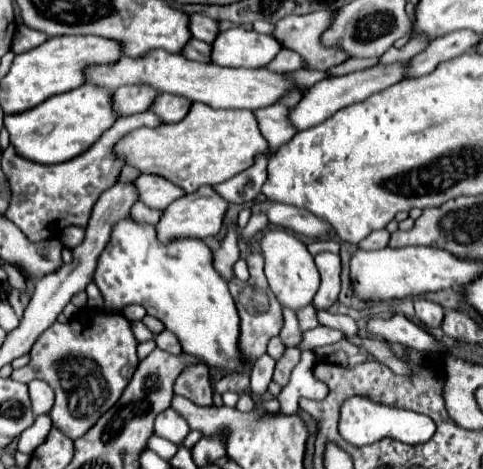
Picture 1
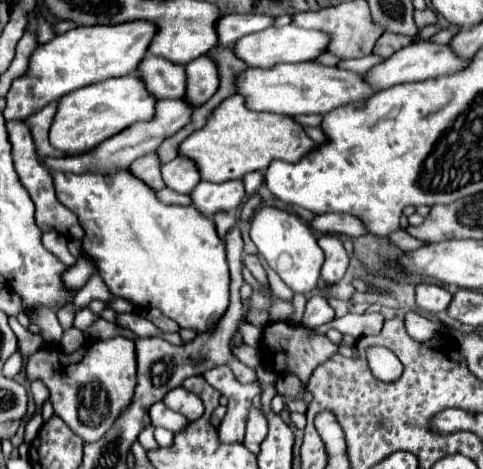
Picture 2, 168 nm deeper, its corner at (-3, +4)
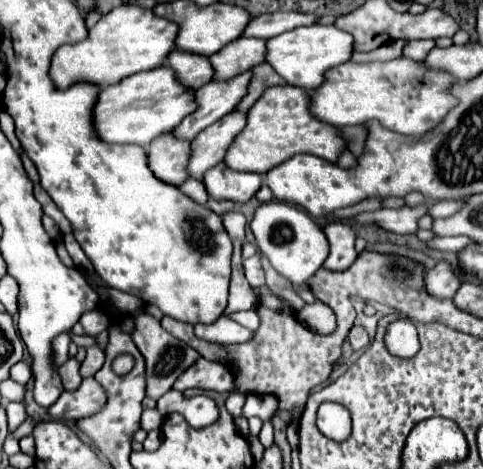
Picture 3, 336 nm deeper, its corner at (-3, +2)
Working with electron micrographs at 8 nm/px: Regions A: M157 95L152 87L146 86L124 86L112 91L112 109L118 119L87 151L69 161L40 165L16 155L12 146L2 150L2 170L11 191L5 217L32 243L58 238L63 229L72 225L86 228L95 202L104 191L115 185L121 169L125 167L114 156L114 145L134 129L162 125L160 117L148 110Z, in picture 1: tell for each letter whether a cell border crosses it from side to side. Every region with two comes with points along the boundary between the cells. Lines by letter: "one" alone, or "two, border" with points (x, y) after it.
A: two, border (148, 110), (133, 114), (118, 118)

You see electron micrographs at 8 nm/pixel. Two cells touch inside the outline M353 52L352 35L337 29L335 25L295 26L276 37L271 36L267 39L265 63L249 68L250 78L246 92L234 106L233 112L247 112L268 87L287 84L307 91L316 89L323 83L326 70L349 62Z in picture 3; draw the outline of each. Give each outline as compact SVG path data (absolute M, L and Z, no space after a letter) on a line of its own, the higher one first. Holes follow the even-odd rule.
M335 25L295 26L294 29L267 39L265 64L286 80L287 85L310 91L323 83L326 70L349 62L353 52L352 35L337 29Z
M265 63L251 66L249 72L250 78L244 97L234 106L233 112L247 112L249 107L255 104L257 98L260 98L262 92L268 87L284 86L286 84L286 80L277 76L272 67Z

